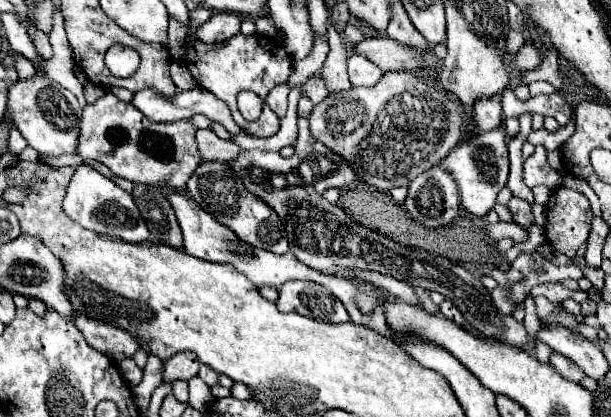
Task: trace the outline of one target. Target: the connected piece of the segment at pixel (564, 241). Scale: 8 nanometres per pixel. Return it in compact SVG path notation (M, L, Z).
M557 187L545 208L547 242L553 249L573 259L577 249L587 241L591 229L593 213L589 199L575 189Z

